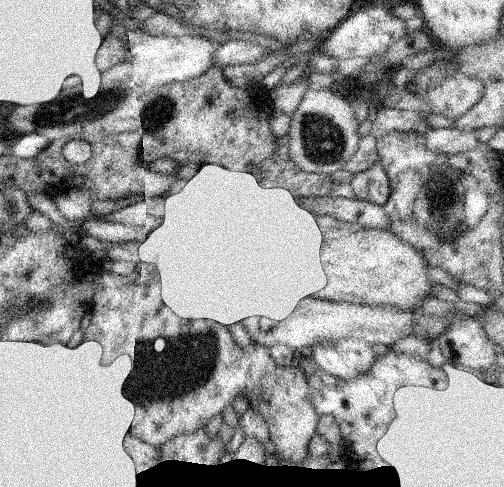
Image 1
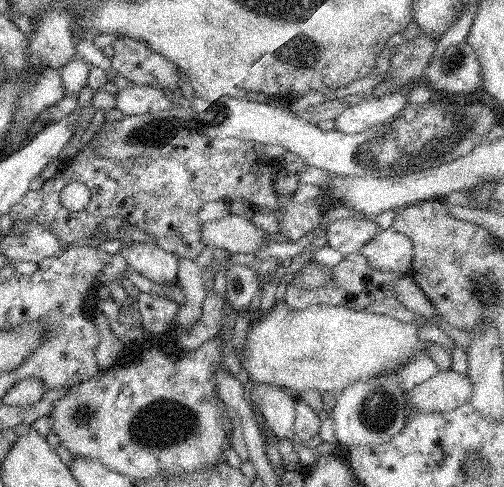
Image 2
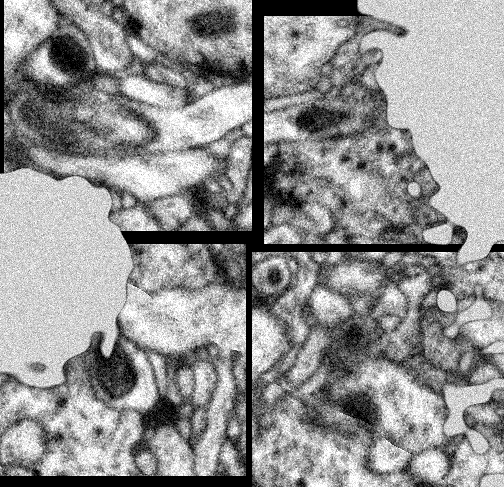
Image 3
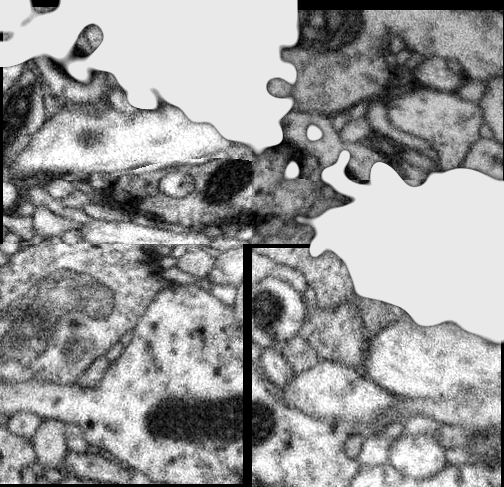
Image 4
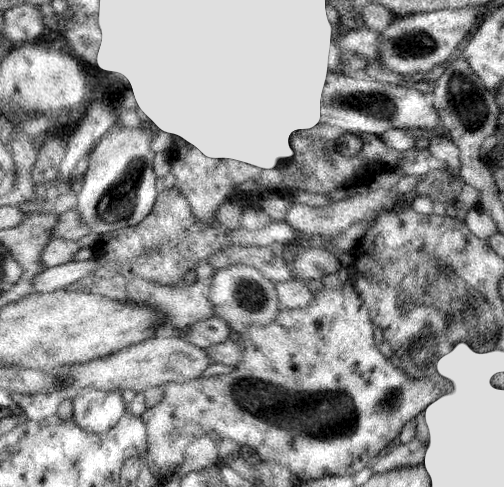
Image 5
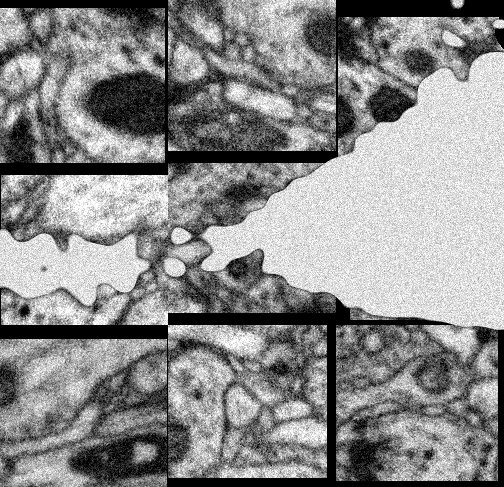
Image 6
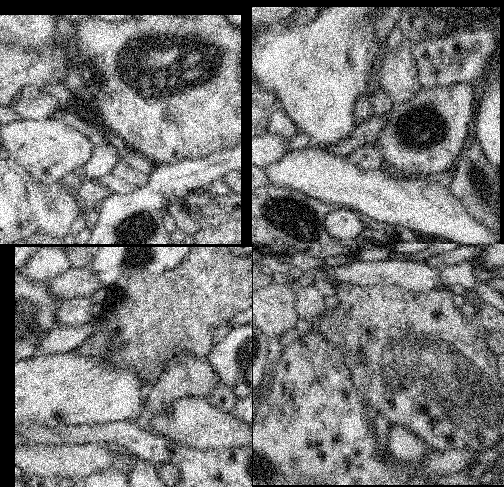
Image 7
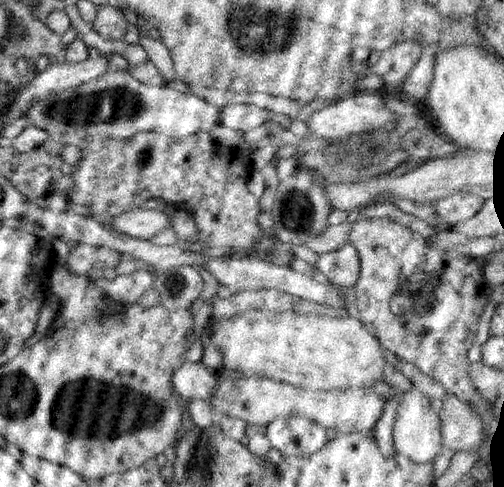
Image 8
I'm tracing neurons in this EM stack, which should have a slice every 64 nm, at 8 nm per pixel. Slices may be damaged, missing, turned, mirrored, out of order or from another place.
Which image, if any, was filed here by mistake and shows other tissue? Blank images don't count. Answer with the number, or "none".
none

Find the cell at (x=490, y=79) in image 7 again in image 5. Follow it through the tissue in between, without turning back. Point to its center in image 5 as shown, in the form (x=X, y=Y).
(x=503, y=46)

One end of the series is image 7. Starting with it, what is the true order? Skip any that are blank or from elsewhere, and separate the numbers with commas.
7, 4, 5, 1, 8, 6, 2, 3

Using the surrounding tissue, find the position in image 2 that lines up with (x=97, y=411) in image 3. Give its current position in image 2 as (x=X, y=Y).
(x=399, y=445)

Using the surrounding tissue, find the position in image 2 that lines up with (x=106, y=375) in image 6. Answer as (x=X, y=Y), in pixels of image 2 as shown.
(x=175, y=54)

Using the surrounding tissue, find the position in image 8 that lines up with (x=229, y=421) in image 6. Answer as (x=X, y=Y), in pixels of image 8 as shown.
(x=351, y=280)

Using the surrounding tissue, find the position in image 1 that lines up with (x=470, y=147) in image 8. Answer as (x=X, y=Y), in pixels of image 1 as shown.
(x=458, y=38)

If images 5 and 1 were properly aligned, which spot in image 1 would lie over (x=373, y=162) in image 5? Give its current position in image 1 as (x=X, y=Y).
(x=55, y=166)

